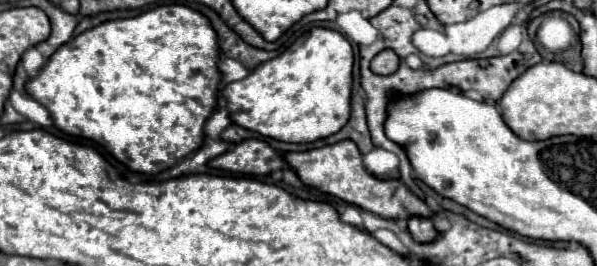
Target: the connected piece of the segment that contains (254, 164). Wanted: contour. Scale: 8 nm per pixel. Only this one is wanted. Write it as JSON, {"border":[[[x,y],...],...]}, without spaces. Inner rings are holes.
{"border":[[[243,140],[231,152],[211,160],[213,168],[243,176],[265,176],[285,168],[285,158],[263,140]]]}

